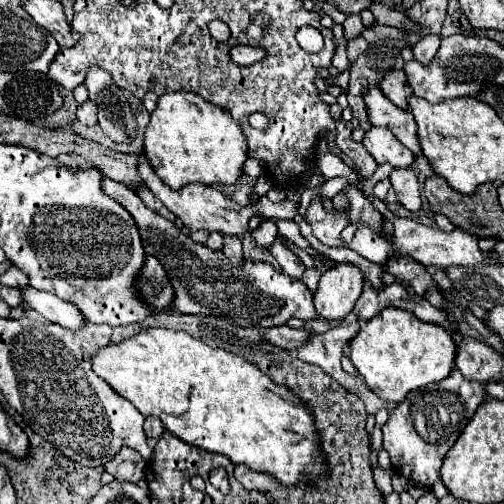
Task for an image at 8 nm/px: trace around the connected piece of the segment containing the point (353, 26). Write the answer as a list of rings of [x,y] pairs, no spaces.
[[[349,15],[347,21],[343,23],[343,27],[345,27],[345,39],[357,37],[357,35],[361,35],[361,31],[365,29],[363,23],[361,23],[361,15]]]

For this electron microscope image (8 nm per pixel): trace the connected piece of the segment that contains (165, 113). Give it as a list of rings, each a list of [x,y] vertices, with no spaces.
[[[191,91],[167,93],[157,101],[151,121],[145,131],[145,155],[159,177],[171,187],[181,189],[187,183],[205,185],[235,185],[243,175],[247,155],[247,137],[241,125],[231,117],[225,107],[207,103],[201,95]]]

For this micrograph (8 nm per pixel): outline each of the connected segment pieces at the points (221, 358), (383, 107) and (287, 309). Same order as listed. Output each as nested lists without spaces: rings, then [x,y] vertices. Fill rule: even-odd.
[[[155,327],[143,329],[119,345],[109,343],[107,349],[101,349],[91,359],[91,363],[93,371],[127,401],[131,401],[145,417],[159,417],[167,431],[189,445],[211,453],[221,453],[233,465],[243,463],[257,473],[271,475],[281,487],[315,487],[329,475],[321,437],[315,429],[315,417],[307,403],[299,401],[299,397],[289,387],[271,381],[255,363],[249,363],[231,351],[213,349],[183,331]]]
[[[369,89],[365,95],[365,103],[367,103],[371,125],[387,127],[405,147],[409,147],[415,155],[421,155],[421,145],[417,137],[417,121],[411,111],[403,111],[391,105],[391,101],[383,97],[381,89]]]
[[[105,177],[103,191],[111,195],[115,201],[119,201],[137,221],[147,255],[153,255],[169,275],[169,281],[175,289],[175,299],[171,305],[179,307],[175,309],[177,313],[223,317],[229,319],[231,325],[235,327],[259,327],[259,329],[285,325],[291,317],[299,317],[303,321],[317,317],[313,307],[313,293],[301,281],[291,279],[281,271],[277,271],[271,263],[243,259],[243,263],[233,265],[223,251],[213,251],[207,245],[195,243],[187,235],[183,235],[183,231],[173,221],[167,221],[149,207],[145,207],[143,201],[127,185]],[[213,291],[231,291],[231,293],[229,297],[223,299],[219,295],[215,297]]]

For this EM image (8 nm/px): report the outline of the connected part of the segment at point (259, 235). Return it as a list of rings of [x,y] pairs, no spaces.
[[[265,219],[265,221],[261,221],[261,225],[255,231],[251,231],[251,237],[257,247],[271,245],[277,237],[277,225],[273,223],[273,219]]]

